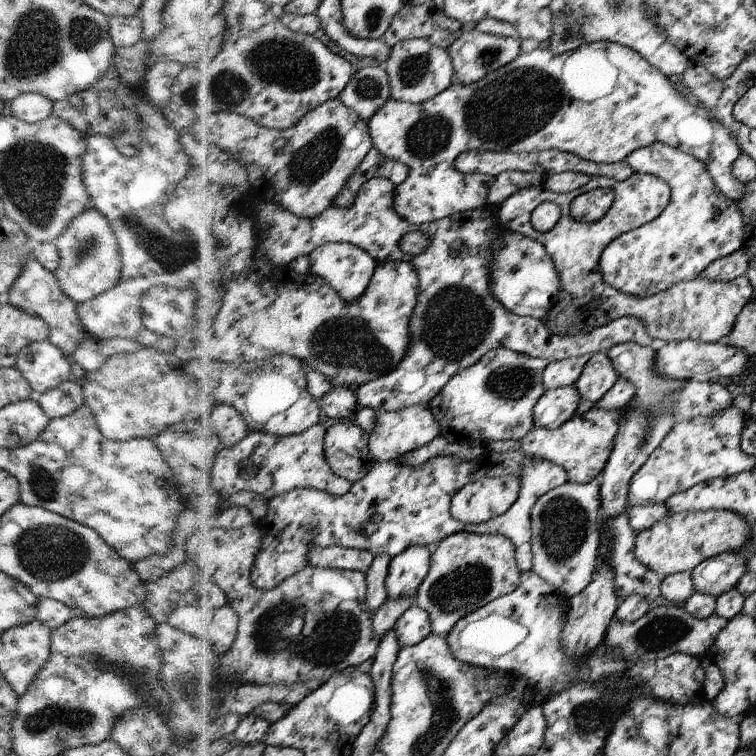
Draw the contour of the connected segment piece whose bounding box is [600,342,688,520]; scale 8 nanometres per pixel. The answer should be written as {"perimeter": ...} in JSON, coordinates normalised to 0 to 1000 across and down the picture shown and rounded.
{"perimeter":[[[828,452],[828,455],[817,455],[807,460],[803,468],[808,471],[819,497],[836,505],[841,512],[841,519],[836,530],[831,532],[831,537],[825,537],[825,552],[820,553],[812,598],[808,599],[807,608],[798,620],[796,672],[794,673],[796,688],[815,685],[832,672],[831,656],[835,636],[840,627],[856,614],[857,606],[872,593],[878,578],[897,558],[893,548],[894,532],[889,532],[889,521],[894,521],[894,516],[902,516],[910,508],[907,503],[886,503],[886,500],[873,497],[865,489],[868,464],[861,459]]]}

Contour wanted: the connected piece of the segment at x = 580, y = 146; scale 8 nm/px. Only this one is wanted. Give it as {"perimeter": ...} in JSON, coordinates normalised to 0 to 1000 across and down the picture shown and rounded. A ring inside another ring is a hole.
{"perimeter":[[[799,53],[766,61],[750,78],[749,71],[730,73],[728,79],[728,66],[713,63],[687,71],[675,85],[635,103],[632,108],[599,108],[590,122],[558,138],[519,130],[492,156],[489,164],[496,196],[508,206],[542,220],[542,235],[526,243],[521,257],[521,275],[540,294],[558,299],[646,270],[646,255],[656,233],[632,228],[614,230],[603,225],[602,214],[619,198],[673,202],[742,198],[788,216],[812,216],[825,213],[841,197],[876,188],[919,205],[926,214],[931,214],[937,230],[962,263],[976,267],[984,262],[987,245],[971,233],[972,213],[981,202],[972,179],[944,156],[935,142],[911,135],[892,112],[884,111],[877,94],[862,87],[845,67]],[[733,85],[743,85],[738,101],[733,95]]]}

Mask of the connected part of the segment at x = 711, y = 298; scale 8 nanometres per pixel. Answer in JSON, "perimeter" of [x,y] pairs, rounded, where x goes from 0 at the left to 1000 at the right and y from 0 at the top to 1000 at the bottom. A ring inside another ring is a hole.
{"perimeter":[[[837,228],[828,238],[815,239],[802,234],[782,234],[782,239],[770,250],[759,254],[735,255],[718,249],[693,249],[681,254],[660,271],[659,280],[663,299],[675,306],[697,311],[712,317],[722,327],[729,345],[734,348],[741,365],[741,392],[751,402],[741,415],[751,421],[745,439],[780,439],[804,426],[819,421],[844,421],[854,429],[854,439],[862,447],[884,452],[923,450],[923,452],[946,454],[959,451],[962,442],[972,434],[978,415],[987,407],[988,399],[997,392],[997,380],[985,364],[971,370],[946,370],[929,365],[907,373],[897,373],[888,382],[868,388],[861,393],[847,394],[839,389],[815,384],[804,378],[794,357],[794,336],[807,320],[831,306],[847,302],[865,292],[888,267],[888,246],[878,237],[860,229]],[[804,247],[812,251],[811,269],[795,291],[783,296],[770,295],[754,284],[754,270],[766,257],[786,249]],[[728,267],[734,269],[742,279],[738,294],[725,307],[716,308],[704,302],[701,284],[709,272]]]}

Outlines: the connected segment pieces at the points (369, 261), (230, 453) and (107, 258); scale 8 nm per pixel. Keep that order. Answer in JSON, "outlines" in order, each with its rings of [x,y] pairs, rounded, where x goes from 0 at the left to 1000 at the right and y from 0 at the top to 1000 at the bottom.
{"outlines":[[[[431,321],[431,325],[417,331],[413,341],[413,362],[430,368],[460,397],[471,399],[487,384],[497,362],[500,345],[485,331],[466,321]]],[[[426,557],[396,575],[365,577],[349,570],[336,570],[317,587],[295,591],[286,614],[278,643],[302,657],[331,648],[347,653],[356,663],[365,656],[396,646],[414,646],[437,651],[444,657],[464,652],[470,640],[440,622],[433,603],[435,561]]],[[[123,271],[103,283],[85,310],[73,315],[70,321],[77,327],[79,337],[77,354],[70,362],[85,389],[95,394],[101,403],[111,402],[156,378],[161,357],[159,325],[148,307],[148,294]]]]}

